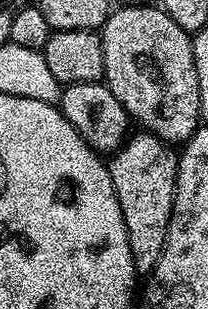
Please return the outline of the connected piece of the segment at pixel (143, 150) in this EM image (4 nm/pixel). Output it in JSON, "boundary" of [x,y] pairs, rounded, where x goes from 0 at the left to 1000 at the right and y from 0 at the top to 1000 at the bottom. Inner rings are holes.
{"boundary":[[[654,421],[534,495],[514,534],[567,667],[587,667],[587,706],[606,718],[625,822],[654,877],[726,883],[788,806],[798,744],[827,702],[856,563],[851,482],[808,456],[760,450],[736,427]]]}

